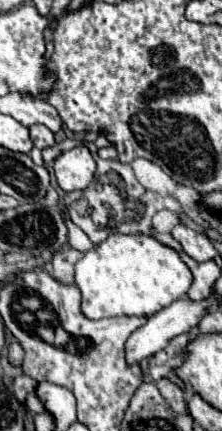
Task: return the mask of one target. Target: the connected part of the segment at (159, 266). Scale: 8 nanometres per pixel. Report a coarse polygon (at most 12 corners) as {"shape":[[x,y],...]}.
{"shape":[[114,232],[76,264],[82,312],[152,316],[192,284],[180,254]]}

